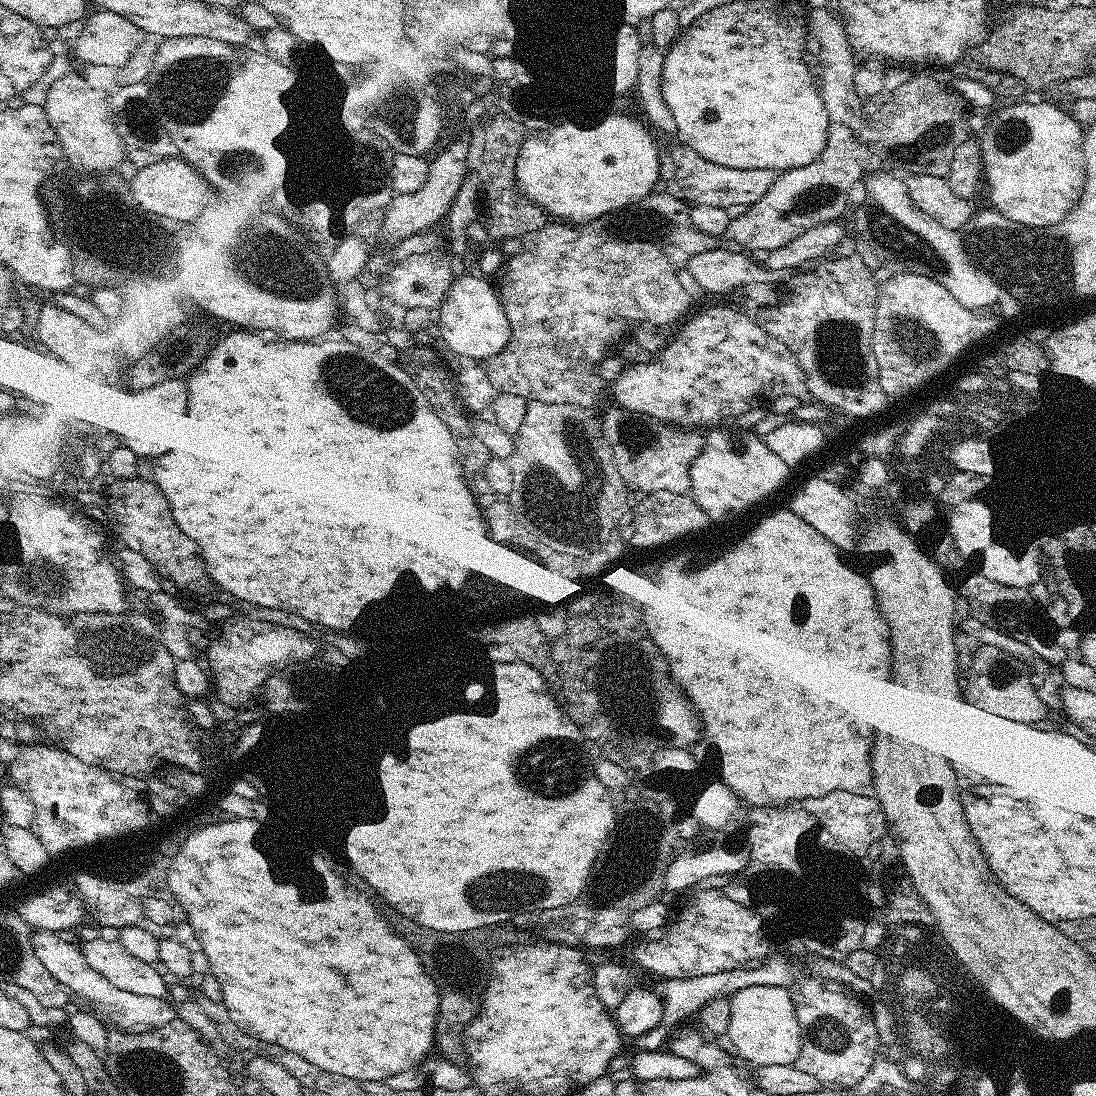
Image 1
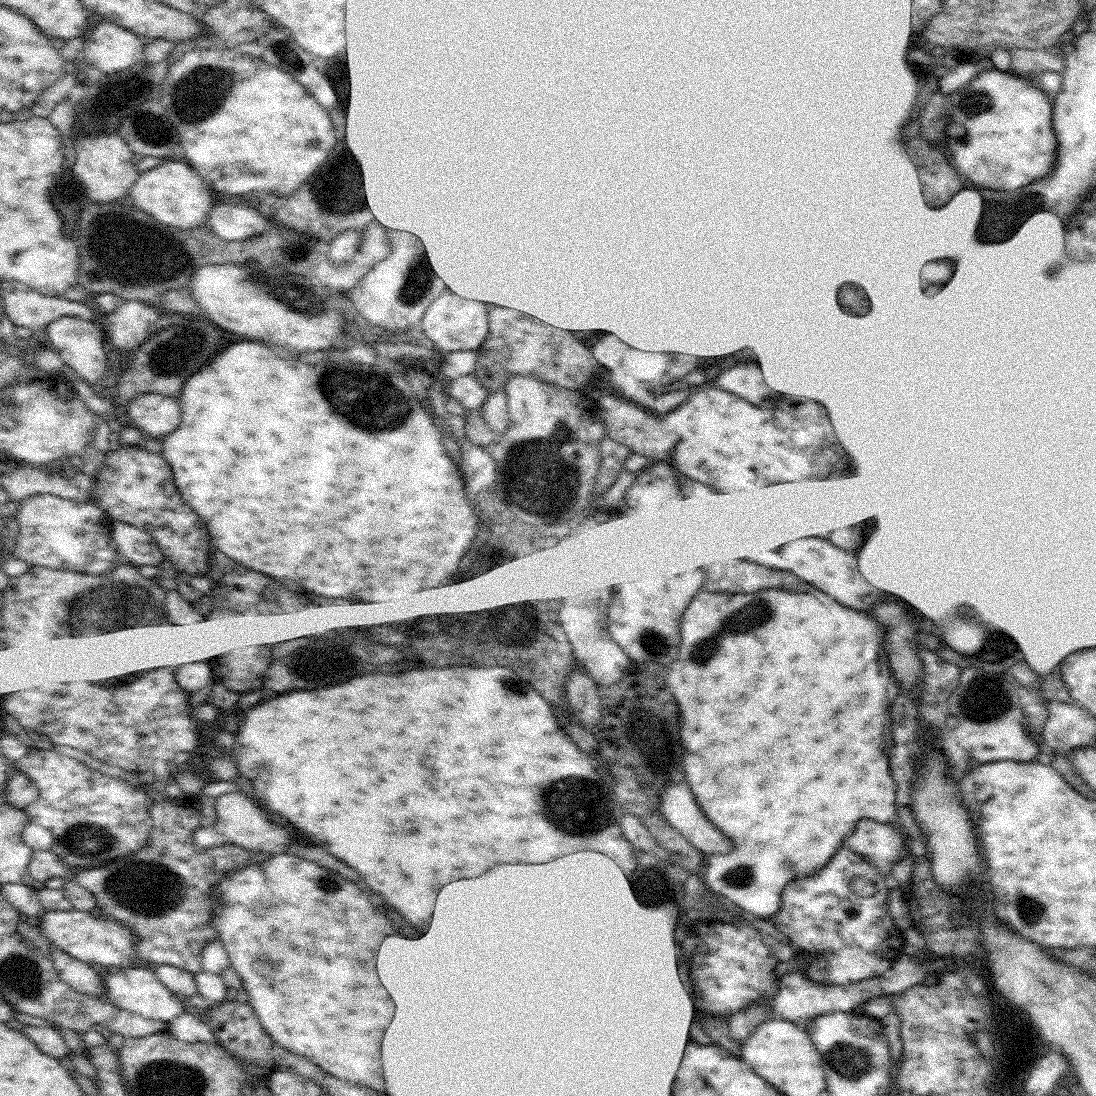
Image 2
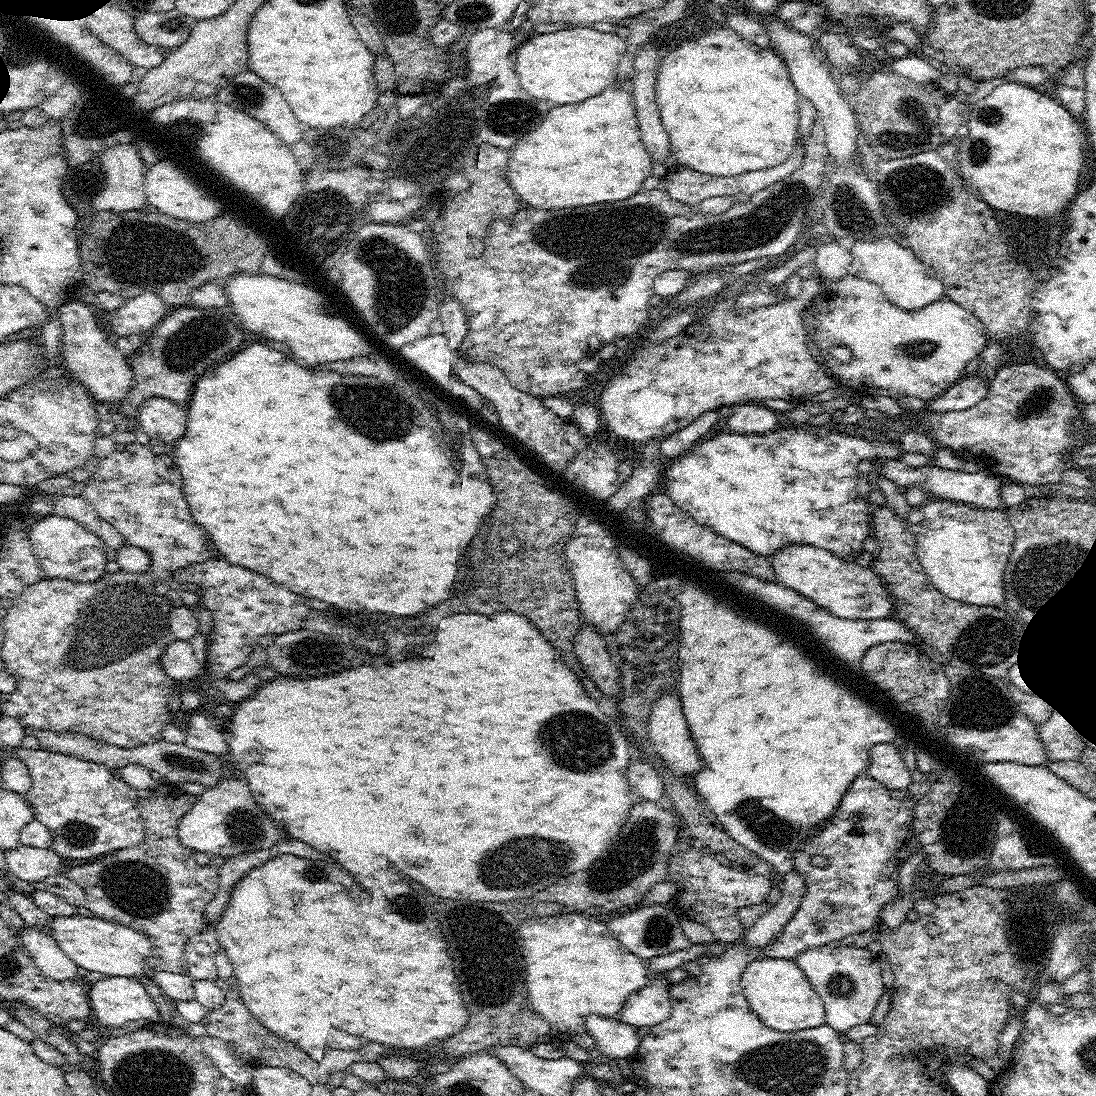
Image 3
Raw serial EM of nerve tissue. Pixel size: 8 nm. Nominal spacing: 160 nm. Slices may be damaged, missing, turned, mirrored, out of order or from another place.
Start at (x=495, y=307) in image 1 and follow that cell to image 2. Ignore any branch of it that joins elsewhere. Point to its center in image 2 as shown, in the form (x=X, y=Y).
(x=458, y=320)

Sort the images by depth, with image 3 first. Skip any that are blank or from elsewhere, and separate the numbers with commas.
3, 2, 1

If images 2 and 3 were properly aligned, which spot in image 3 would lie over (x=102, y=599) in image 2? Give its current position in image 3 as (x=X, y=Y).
(x=100, y=617)

